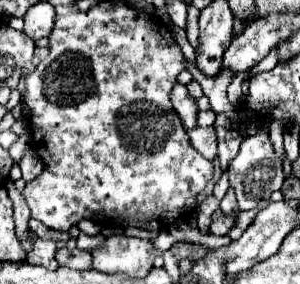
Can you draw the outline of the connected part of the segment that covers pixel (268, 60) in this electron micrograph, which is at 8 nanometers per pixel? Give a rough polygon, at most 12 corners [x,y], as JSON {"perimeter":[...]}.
{"perimeter":[[275,48],[259,62],[249,78],[257,72],[271,70],[279,58],[275,58]]}

